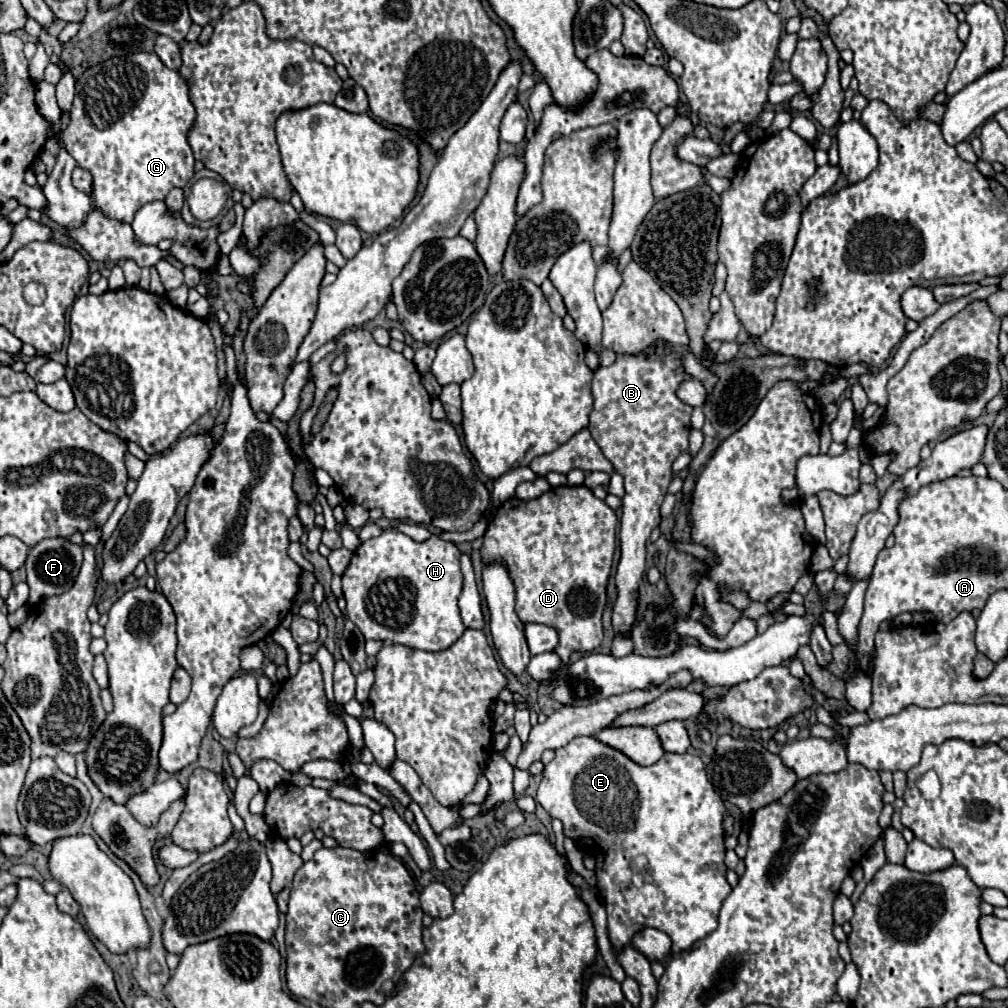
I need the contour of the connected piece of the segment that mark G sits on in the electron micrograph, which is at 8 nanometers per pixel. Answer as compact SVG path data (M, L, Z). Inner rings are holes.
M134 53L134 55L128 55L128 57L112 57L108 61L102 61L100 65L88 67L76 81L76 97L74 97L74 103L72 103L72 109L70 109L70 123L64 129L62 139L64 139L64 145L66 145L68 153L78 163L78 167L86 169L92 175L92 195L90 195L92 197L92 207L102 211L108 219L116 219L116 221L122 221L122 223L132 223L132 217L136 215L136 211L144 203L164 199L170 189L184 187L194 175L194 153L192 153L192 147L188 145L188 131L192 129L194 121L196 121L196 109L190 101L188 81L180 75L180 71L168 69L158 59L156 53Z

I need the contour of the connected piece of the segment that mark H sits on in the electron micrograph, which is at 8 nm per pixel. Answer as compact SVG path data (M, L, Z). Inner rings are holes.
M396 529L364 541L342 575L348 617L366 639L402 643L422 651L448 649L464 631L458 597L464 587L460 551L438 535L416 543Z

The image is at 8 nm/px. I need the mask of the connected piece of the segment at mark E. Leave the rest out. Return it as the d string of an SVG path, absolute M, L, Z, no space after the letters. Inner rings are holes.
M576 737L568 745L556 749L556 757L544 767L542 781L538 785L536 801L550 813L550 817L558 817L564 823L564 835L566 837L574 839L580 847L584 847L584 853L588 853L596 859L596 879L598 879L598 887L600 887L600 893L604 897L604 907L606 907L606 913L608 913L608 937L610 937L610 943L612 943L612 951L616 955L622 953L622 949L626 945L632 945L632 937L640 929L646 929L646 927L654 927L654 929L659 929L670 935L672 953L678 953L682 949L690 949L694 941L706 937L708 933L712 933L716 929L720 905L732 891L732 887L726 881L726 865L724 865L722 819L724 819L726 807L724 807L720 795L712 789L712 783L706 777L706 767L696 753L692 753L692 751L682 753L682 755L666 753L658 763L642 767L642 765L630 761L620 751L600 743L594 737Z

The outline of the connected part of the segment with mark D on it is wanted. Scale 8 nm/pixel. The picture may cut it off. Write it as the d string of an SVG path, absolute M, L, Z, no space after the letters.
M566 485L566 487L552 487L548 493L544 493L538 499L532 499L532 501L520 501L520 499L512 497L510 501L506 501L504 505L498 507L496 515L492 517L492 523L488 525L488 529L484 533L484 543L480 547L482 561L502 561L510 569L510 577L516 587L516 613L518 613L520 621L522 623L544 623L544 625L554 627L560 635L556 653L562 657L564 663L568 663L572 651L590 653L602 643L602 611L606 605L606 585L608 585L608 577L612 571L612 557L614 557L614 547L616 547L616 523L618 523L616 513L604 501L596 499L594 493L586 485L578 485L578 487Z

